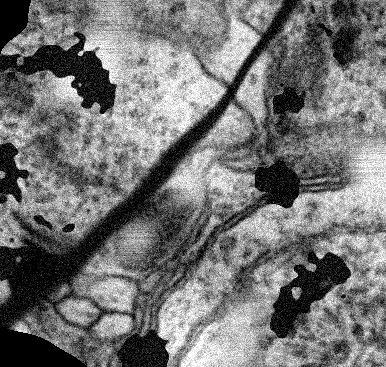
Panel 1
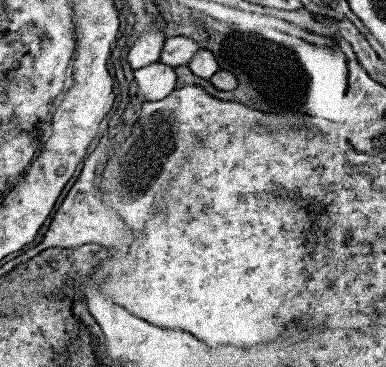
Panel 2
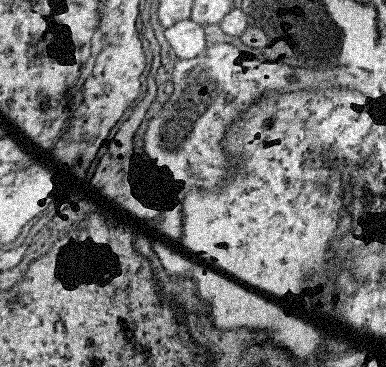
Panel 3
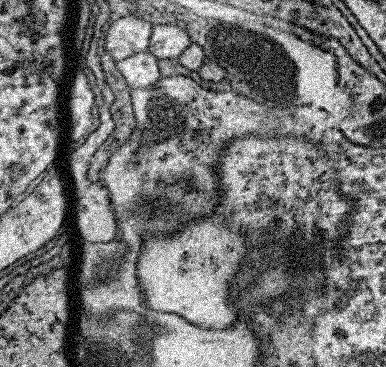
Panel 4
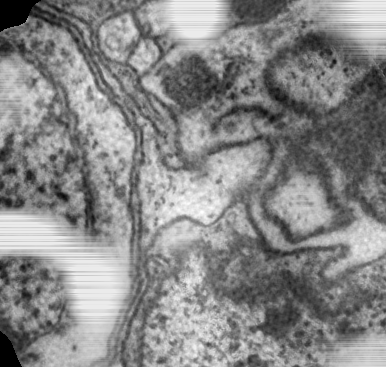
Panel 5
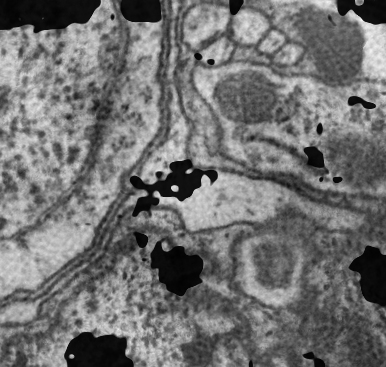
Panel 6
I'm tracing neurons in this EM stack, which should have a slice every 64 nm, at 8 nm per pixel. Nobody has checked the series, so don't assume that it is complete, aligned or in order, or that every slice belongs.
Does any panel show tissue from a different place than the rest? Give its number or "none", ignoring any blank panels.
none

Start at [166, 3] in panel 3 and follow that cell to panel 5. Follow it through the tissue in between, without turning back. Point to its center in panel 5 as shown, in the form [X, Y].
[118, 36]

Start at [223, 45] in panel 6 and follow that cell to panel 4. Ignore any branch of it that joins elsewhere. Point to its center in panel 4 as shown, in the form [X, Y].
[143, 70]

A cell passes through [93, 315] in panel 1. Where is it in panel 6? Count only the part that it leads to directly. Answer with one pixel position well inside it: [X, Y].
[249, 28]

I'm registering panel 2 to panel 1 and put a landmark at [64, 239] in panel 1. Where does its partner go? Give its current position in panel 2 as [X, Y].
[272, 130]

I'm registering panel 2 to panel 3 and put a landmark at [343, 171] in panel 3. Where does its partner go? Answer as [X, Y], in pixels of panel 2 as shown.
[307, 220]

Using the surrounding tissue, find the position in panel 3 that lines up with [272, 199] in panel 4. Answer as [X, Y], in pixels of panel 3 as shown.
[316, 162]

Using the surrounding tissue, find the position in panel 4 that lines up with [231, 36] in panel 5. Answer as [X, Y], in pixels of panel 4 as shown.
[226, 100]

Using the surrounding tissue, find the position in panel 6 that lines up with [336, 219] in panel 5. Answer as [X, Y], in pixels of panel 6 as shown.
[300, 292]

